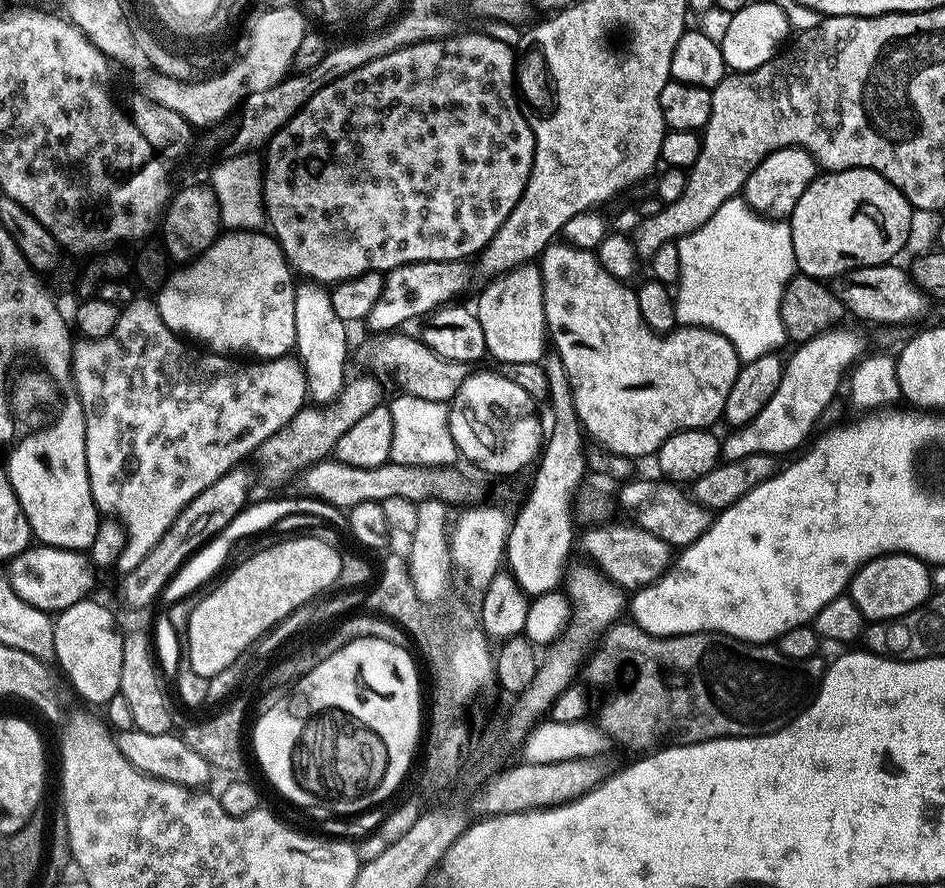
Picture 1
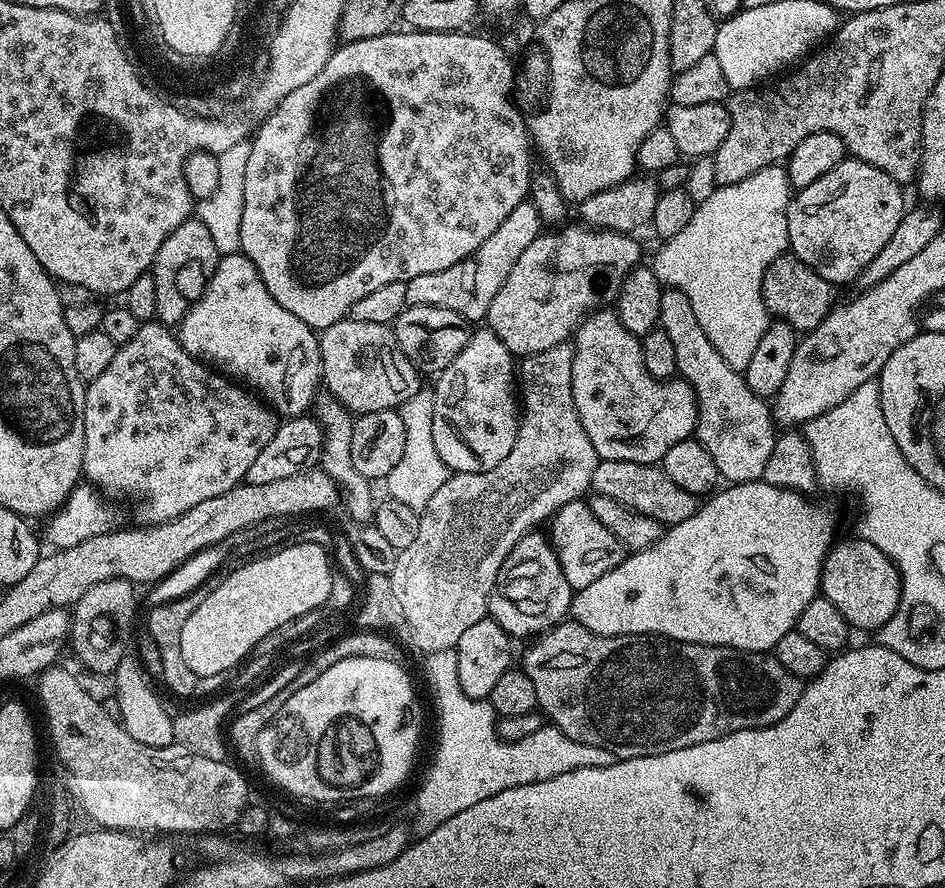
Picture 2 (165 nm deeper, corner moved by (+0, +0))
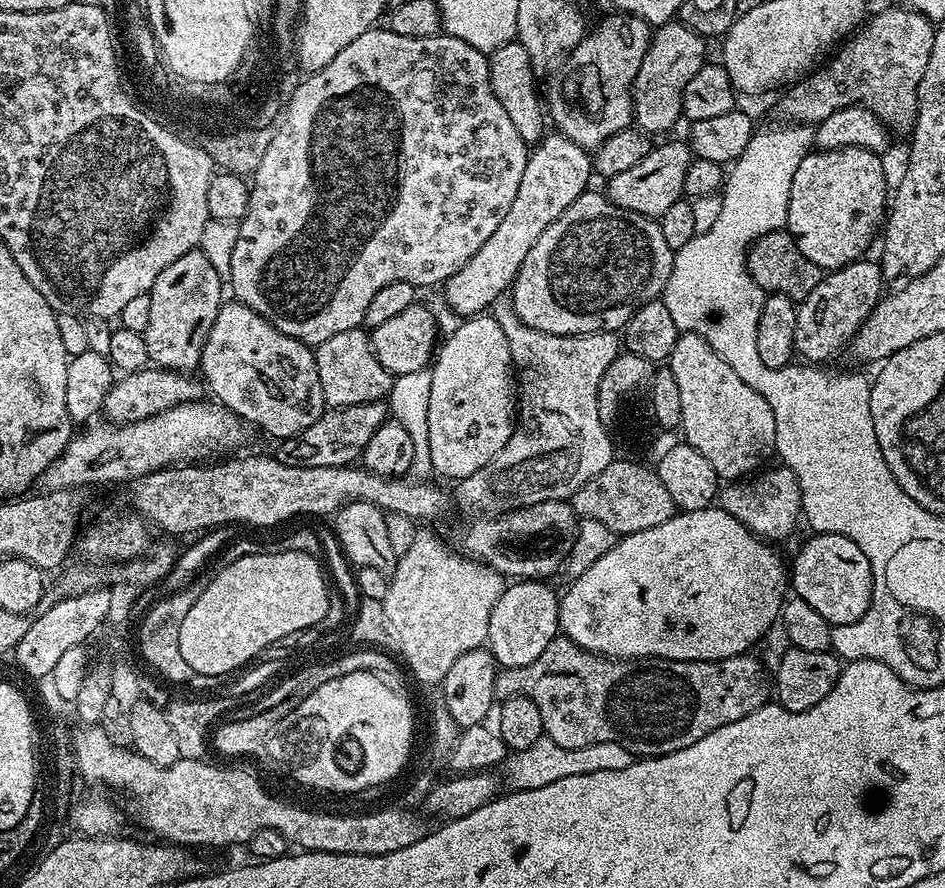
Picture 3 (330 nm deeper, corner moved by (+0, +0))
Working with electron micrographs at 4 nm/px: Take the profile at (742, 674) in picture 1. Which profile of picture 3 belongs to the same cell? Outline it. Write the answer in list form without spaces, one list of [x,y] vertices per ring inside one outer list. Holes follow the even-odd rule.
[[[557,635],[555,640],[538,654],[534,662],[525,668],[510,668],[501,671],[496,677],[496,695],[500,698],[514,696],[528,696],[542,710],[542,722],[544,723],[544,735],[549,740],[558,742],[558,746],[567,748],[581,748],[590,746],[598,742],[618,742],[627,752],[631,752],[633,757],[647,758],[650,756],[665,756],[674,750],[682,750],[686,746],[694,746],[698,738],[706,738],[718,726],[726,726],[730,722],[738,722],[738,718],[746,718],[746,714],[754,714],[764,704],[769,703],[770,697],[774,692],[774,684],[770,679],[770,672],[763,668],[758,661],[752,657],[752,654],[735,656],[734,658],[722,658],[721,660],[664,660],[660,656],[646,656],[643,658],[633,658],[631,660],[622,660],[611,656],[601,656],[594,652],[588,652],[582,646],[578,646],[569,640],[567,636]]]

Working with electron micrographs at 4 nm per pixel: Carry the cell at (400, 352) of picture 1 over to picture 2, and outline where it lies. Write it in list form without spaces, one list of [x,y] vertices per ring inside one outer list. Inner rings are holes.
[[[348,316],[324,328],[318,339],[320,341],[323,385],[332,396],[347,406],[349,412],[355,415],[374,413],[375,410],[399,409],[402,402],[414,397],[418,390],[424,386],[417,368],[406,358],[406,354],[403,354],[397,345],[395,329],[389,324],[361,322]]]

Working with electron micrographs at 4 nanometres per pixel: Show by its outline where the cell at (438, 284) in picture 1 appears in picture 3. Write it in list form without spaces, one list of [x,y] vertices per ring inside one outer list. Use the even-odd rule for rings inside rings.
[[[559,134],[545,135],[539,144],[529,151],[526,170],[522,173],[522,186],[518,186],[518,194],[506,218],[486,238],[482,250],[466,262],[449,280],[444,281],[443,303],[456,313],[457,317],[467,318],[487,313],[492,305],[516,281],[522,262],[526,262],[526,254],[530,254],[530,246],[538,242],[542,230],[574,202],[583,192],[589,191],[588,179],[593,179],[594,169],[589,149],[570,142],[570,138]]]

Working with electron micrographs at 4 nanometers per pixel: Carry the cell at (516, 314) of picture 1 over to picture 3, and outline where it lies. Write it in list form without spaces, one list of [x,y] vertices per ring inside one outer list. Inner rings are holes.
[[[589,190],[574,198],[542,230],[538,242],[530,246],[530,254],[526,254],[526,262],[522,262],[511,286],[510,303],[526,326],[546,334],[587,338],[592,332],[619,333],[644,303],[663,297],[673,255],[674,249],[666,246],[666,238],[662,238],[662,230],[653,217],[622,210],[609,202],[603,191]]]

